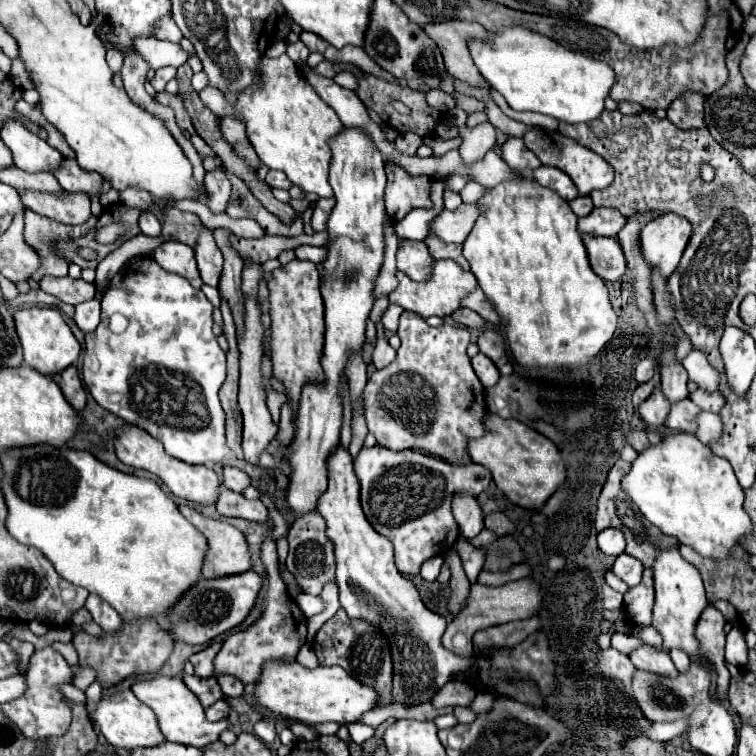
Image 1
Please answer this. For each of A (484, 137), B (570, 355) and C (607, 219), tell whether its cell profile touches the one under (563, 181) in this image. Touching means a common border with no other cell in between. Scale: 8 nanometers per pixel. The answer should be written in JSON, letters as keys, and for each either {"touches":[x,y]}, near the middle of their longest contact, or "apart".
{"A":"apart","B":{"touches":[547,188]},"C":"apart"}

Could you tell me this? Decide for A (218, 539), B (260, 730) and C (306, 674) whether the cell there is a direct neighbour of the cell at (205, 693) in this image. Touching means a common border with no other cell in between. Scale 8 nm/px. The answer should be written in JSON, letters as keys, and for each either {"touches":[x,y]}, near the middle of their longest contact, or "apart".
{"A":"apart","B":"apart","C":"apart"}

